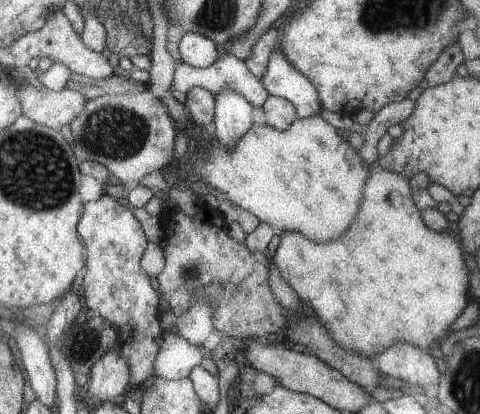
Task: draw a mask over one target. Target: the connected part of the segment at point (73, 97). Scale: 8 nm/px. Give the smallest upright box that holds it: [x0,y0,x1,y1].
[15,84,87,131]

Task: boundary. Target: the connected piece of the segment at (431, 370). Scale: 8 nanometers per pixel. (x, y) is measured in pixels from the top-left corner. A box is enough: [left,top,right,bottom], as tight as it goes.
[373,341,440,388]

